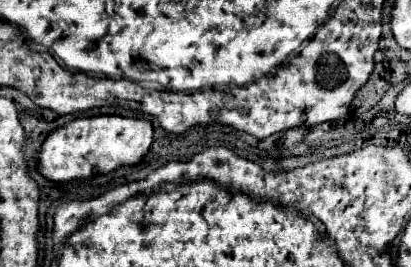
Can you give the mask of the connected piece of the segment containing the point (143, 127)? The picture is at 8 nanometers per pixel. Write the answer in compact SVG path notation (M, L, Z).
M96 115L74 119L48 133L38 149L38 173L50 181L84 179L98 173L110 173L124 165L138 163L152 145L152 123L146 119L128 119L118 115Z

